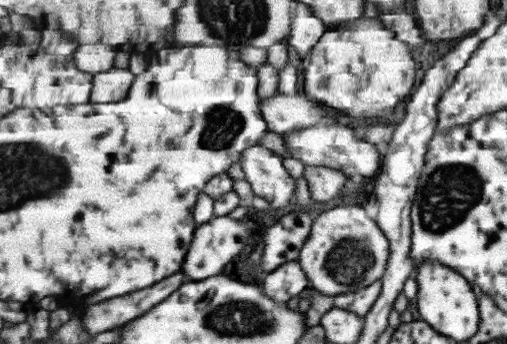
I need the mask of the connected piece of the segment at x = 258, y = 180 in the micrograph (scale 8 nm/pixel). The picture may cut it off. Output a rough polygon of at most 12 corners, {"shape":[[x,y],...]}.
{"shape":[[260,145],[240,164],[273,209],[293,203],[297,179],[284,158]]}

